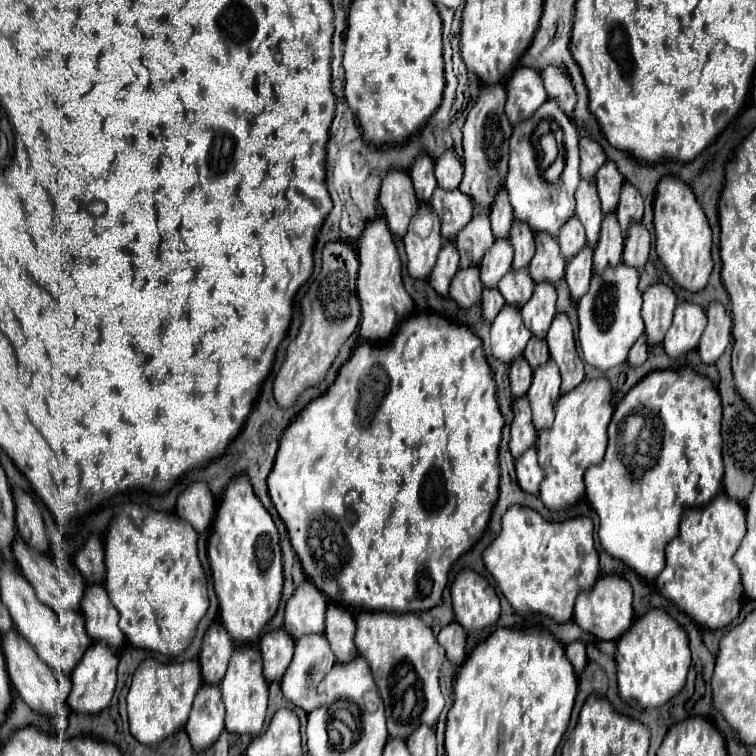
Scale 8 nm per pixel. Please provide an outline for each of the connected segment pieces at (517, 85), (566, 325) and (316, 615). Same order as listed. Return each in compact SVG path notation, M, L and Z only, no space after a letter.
M516 68L506 82L506 116L512 124L530 118L542 102L548 98L540 82L540 74L534 68Z
M556 312L550 330L546 334L550 358L558 364L562 374L562 394L574 390L584 380L584 364L578 358L574 330L564 312Z
M306 580L300 584L284 608L284 630L292 638L302 634L320 634L324 632L324 614L326 614L326 596L316 590L316 586Z

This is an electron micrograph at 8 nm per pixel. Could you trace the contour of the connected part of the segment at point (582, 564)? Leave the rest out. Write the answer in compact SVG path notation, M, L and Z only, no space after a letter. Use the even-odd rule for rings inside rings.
M510 506L502 516L500 534L484 550L484 566L518 614L536 612L568 622L578 592L592 588L600 576L594 538L590 542L592 530L592 520L586 516L550 522L532 508Z

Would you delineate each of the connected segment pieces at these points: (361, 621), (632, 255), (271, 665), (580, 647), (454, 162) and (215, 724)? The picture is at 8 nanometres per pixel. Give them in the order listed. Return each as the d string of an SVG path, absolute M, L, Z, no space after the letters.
M360 612L356 616L356 648L368 662L380 698L386 706L386 722L390 738L408 738L420 726L434 726L444 708L444 698L438 688L440 668L446 660L434 632L420 620L418 614L380 614Z
M632 222L628 226L628 234L624 238L624 254L622 262L626 266L634 266L638 270L644 268L650 252L650 234L642 222Z
M280 628L274 632L268 632L260 640L260 652L264 658L264 676L266 680L280 680L284 676L284 670L292 662L294 654L294 640Z
M580 640L570 642L570 644L566 646L566 656L568 656L568 660L572 662L576 674L580 674L582 668L586 666L586 648L584 648L584 644L582 644Z
M444 150L442 156L436 160L438 186L444 190L454 190L460 186L462 176L464 176L462 158L456 154L456 150Z
M204 684L192 704L186 734L196 750L208 748L224 730L224 702L220 686Z

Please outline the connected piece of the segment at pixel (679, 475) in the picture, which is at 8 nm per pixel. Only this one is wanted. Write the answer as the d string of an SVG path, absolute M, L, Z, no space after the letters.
M690 366L654 370L646 374L616 406L608 428L606 460L584 474L586 496L600 518L600 542L612 556L624 560L636 574L654 580L664 568L664 546L678 536L680 514L692 506L708 504L722 488L722 404L714 384Z

